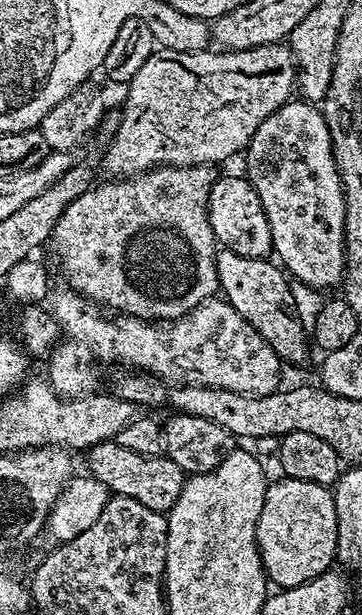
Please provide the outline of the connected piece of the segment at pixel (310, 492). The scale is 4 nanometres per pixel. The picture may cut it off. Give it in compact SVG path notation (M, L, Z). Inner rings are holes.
M289 478L271 483L256 524L255 542L266 579L275 589L300 586L331 571L338 555L333 491L324 484Z

